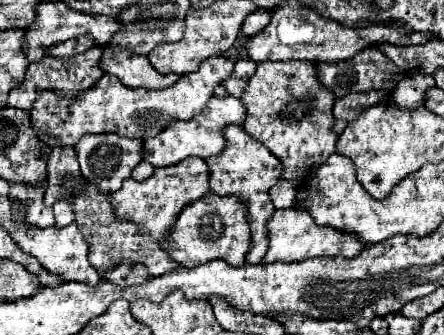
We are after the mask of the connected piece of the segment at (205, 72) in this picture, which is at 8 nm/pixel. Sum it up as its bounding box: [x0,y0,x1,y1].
[30,56,232,146]

